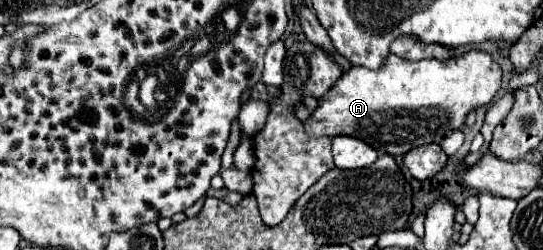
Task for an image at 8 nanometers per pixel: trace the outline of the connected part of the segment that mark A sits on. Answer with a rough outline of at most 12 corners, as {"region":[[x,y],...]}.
{"region":[[481,49],[389,55],[319,99],[311,137],[405,155],[461,129],[501,89]]}

